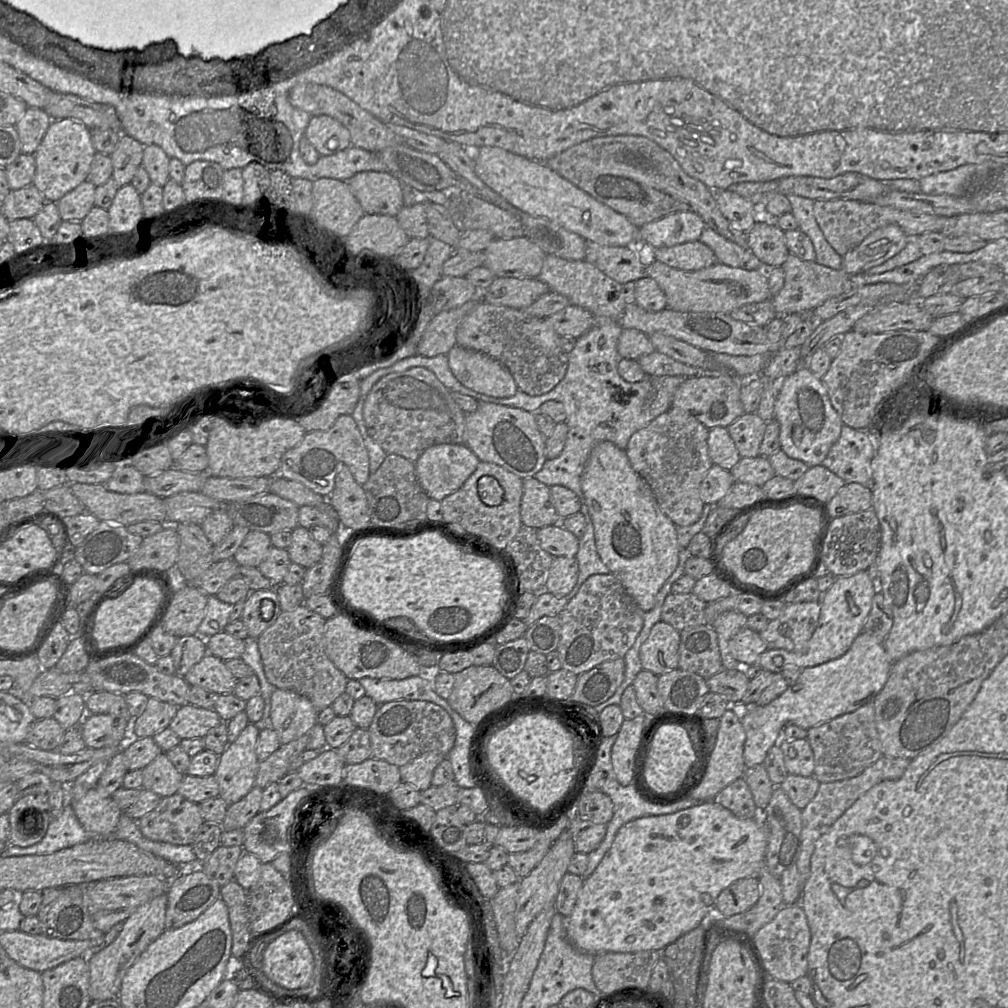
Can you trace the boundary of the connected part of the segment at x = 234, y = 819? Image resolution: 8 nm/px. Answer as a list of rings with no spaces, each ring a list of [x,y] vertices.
[[[254,786],[241,800],[227,807],[223,830],[243,829],[260,812],[263,789]]]

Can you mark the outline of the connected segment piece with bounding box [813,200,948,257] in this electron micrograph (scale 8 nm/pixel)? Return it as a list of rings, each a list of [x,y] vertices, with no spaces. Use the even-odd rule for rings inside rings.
[[[815,200],[813,210],[825,239],[842,257],[881,227],[897,224],[909,238],[914,238],[926,232],[942,231],[948,218],[930,214],[915,214],[893,207],[855,200]]]

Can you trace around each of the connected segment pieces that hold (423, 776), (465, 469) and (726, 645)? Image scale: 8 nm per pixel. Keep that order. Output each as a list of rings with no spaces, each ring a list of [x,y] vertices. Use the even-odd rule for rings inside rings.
[[[428,751],[409,763],[399,767],[401,781],[413,785],[417,790],[424,791],[431,786],[435,768],[446,755],[439,751]]]
[[[435,444],[421,453],[415,471],[427,496],[442,501],[462,487],[479,462],[464,444]]]
[[[735,610],[720,614],[713,621],[713,628],[718,636],[718,644],[722,659],[723,669],[742,667],[733,657],[730,650],[730,640],[741,629],[747,627],[748,617]]]

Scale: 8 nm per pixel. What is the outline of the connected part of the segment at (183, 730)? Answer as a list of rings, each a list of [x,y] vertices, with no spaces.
[[[185,704],[179,706],[169,727],[181,740],[204,738],[222,722],[221,717],[214,709]]]

